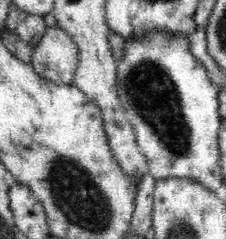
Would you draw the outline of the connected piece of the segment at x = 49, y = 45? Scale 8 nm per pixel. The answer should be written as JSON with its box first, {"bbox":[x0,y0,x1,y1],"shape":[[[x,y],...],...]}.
{"bbox":[32,26,80,84],"shape":[[[58,26],[48,27],[33,48],[32,68],[54,84],[73,84],[80,51],[72,37]]]}

